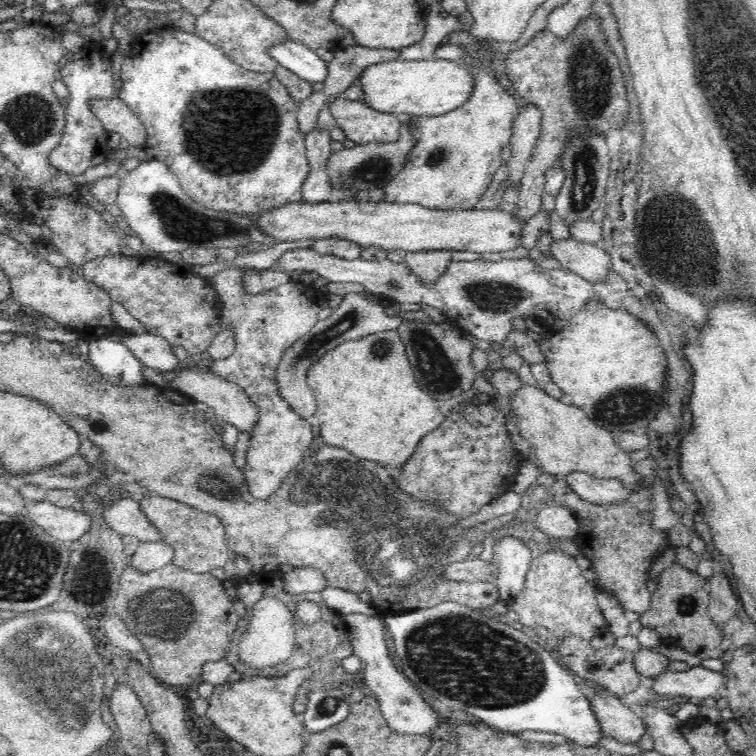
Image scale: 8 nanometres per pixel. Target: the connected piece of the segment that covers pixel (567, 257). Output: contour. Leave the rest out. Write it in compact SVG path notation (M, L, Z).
M570 238L553 240L551 250L563 269L578 274L588 282L606 282L613 271L610 255L601 245Z

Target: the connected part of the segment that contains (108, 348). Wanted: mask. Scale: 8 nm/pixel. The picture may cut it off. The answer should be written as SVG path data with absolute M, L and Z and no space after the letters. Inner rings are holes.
M102 336L89 342L89 362L106 379L138 385L145 380L141 360L121 341Z

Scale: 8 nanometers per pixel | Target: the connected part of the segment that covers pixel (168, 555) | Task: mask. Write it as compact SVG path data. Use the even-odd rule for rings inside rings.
M141 541L129 564L144 573L158 570L174 560L174 549L162 541Z

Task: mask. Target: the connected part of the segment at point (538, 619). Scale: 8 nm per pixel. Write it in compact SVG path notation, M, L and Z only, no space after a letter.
M560 549L536 553L526 572L524 586L515 596L510 609L518 615L520 626L545 627L554 637L582 637L589 642L610 633L597 601L598 587L582 575L576 559Z

